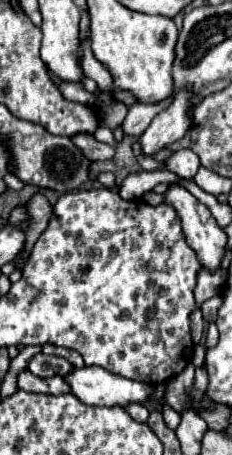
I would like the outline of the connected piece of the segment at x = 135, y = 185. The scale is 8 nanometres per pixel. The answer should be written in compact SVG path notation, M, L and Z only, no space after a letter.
M159 170L127 174L123 184L119 186L119 196L123 200L141 198L145 192L153 190L161 182L179 182L179 178L175 178L175 174L171 174L171 172L159 172Z

